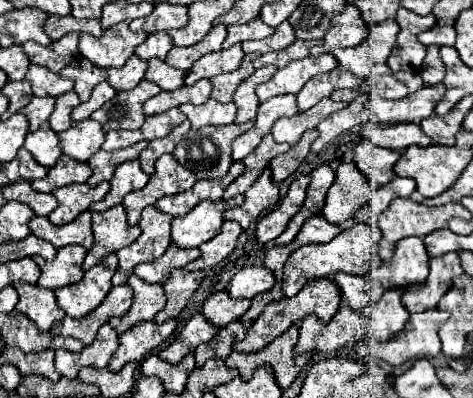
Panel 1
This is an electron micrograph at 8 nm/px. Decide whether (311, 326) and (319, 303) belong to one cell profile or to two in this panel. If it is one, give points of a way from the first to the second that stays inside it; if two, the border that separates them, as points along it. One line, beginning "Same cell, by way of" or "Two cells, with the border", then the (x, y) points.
Two cells, with the border (298, 325), (308, 315), (317, 315), (322, 323), (328, 323), (343, 304)

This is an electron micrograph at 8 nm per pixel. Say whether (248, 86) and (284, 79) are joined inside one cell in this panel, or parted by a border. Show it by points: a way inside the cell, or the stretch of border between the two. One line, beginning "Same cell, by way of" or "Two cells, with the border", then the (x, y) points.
Two cells, with the border (261, 102), (258, 99), (258, 96), (256, 95), (256, 89), (262, 83), (269, 81), (276, 74), (277, 68)

